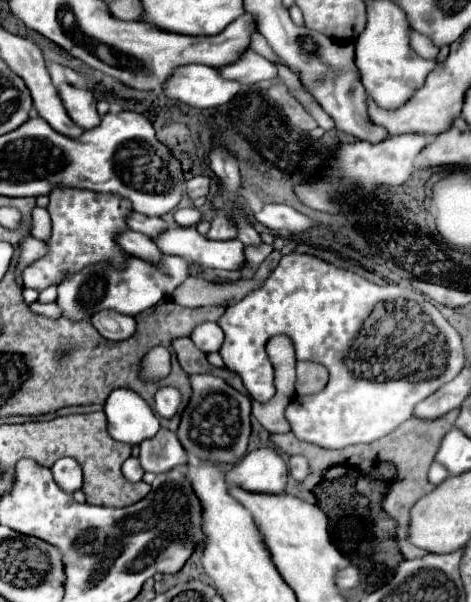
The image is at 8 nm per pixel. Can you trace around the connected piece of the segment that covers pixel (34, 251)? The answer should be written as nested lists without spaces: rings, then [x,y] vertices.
[[[26,238],[20,244],[20,260],[18,260],[18,276],[22,272],[24,266],[28,266],[28,260],[38,260],[42,256],[48,254],[48,246],[44,244],[44,240],[36,240],[36,238]]]

